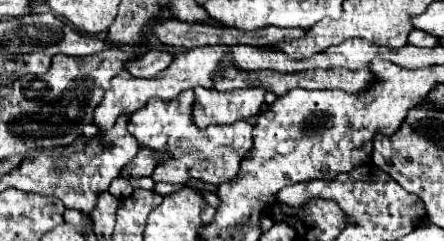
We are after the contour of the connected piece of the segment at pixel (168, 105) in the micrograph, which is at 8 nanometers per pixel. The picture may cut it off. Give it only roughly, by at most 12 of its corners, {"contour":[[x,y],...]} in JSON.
{"contour":[[194,90],[128,118],[154,182],[238,176],[250,122],[198,128]]}

